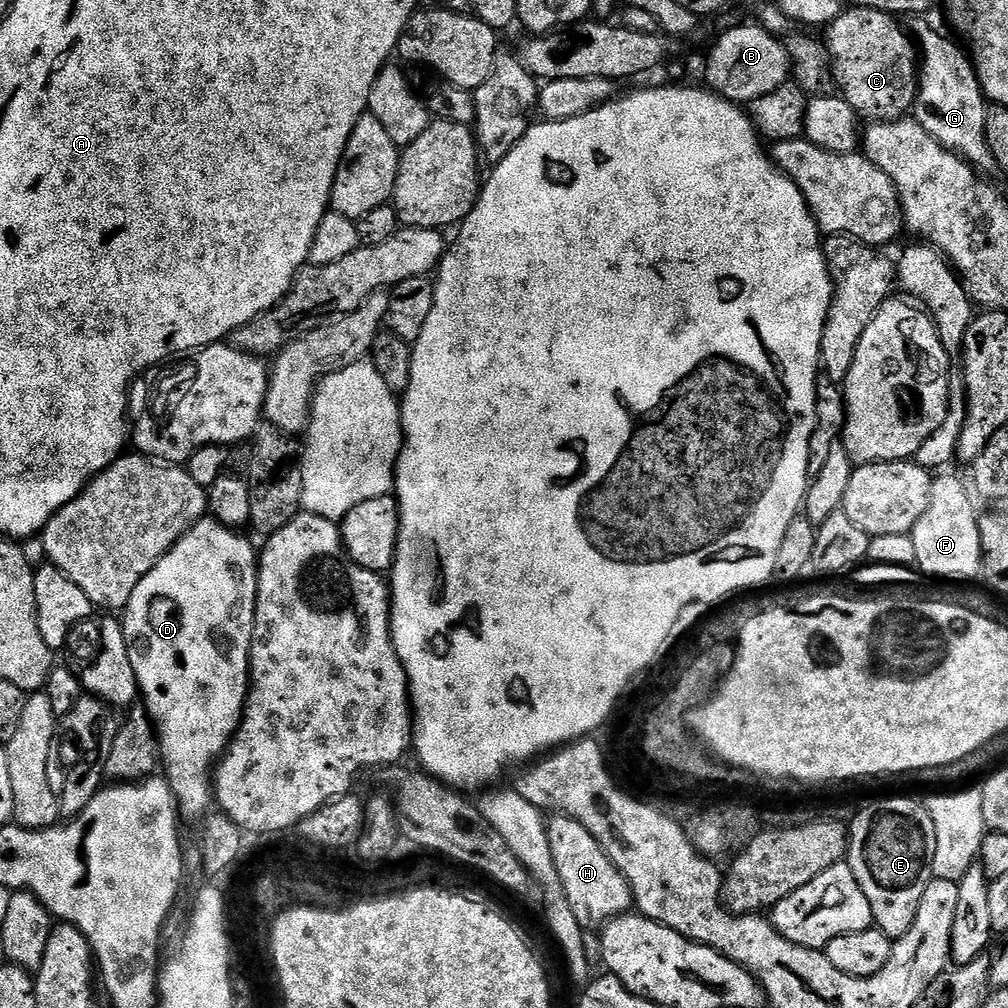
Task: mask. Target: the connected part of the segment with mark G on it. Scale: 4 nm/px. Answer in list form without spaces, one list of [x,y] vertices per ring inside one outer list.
[[[916,18],[911,21],[910,32],[916,41],[918,55],[920,57],[920,75],[916,81],[916,107],[914,119],[935,138],[939,144],[955,152],[957,156],[968,161],[977,172],[981,174],[995,173],[997,171],[994,156],[990,154],[990,148],[986,142],[984,126],[989,105],[986,103],[983,88],[980,87],[980,79],[976,76],[976,69],[970,59],[969,53],[964,52],[952,40],[947,40],[932,24],[927,24],[927,19]]]

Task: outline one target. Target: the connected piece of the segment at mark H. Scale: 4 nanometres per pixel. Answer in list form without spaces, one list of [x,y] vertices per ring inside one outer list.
[[[563,814],[553,815],[547,821],[547,826],[550,854],[554,854],[558,878],[562,878],[562,886],[566,890],[570,910],[574,910],[574,918],[578,918],[584,929],[599,930],[614,918],[631,913],[634,905],[628,882],[610,862],[602,846],[594,842],[590,830]]]

